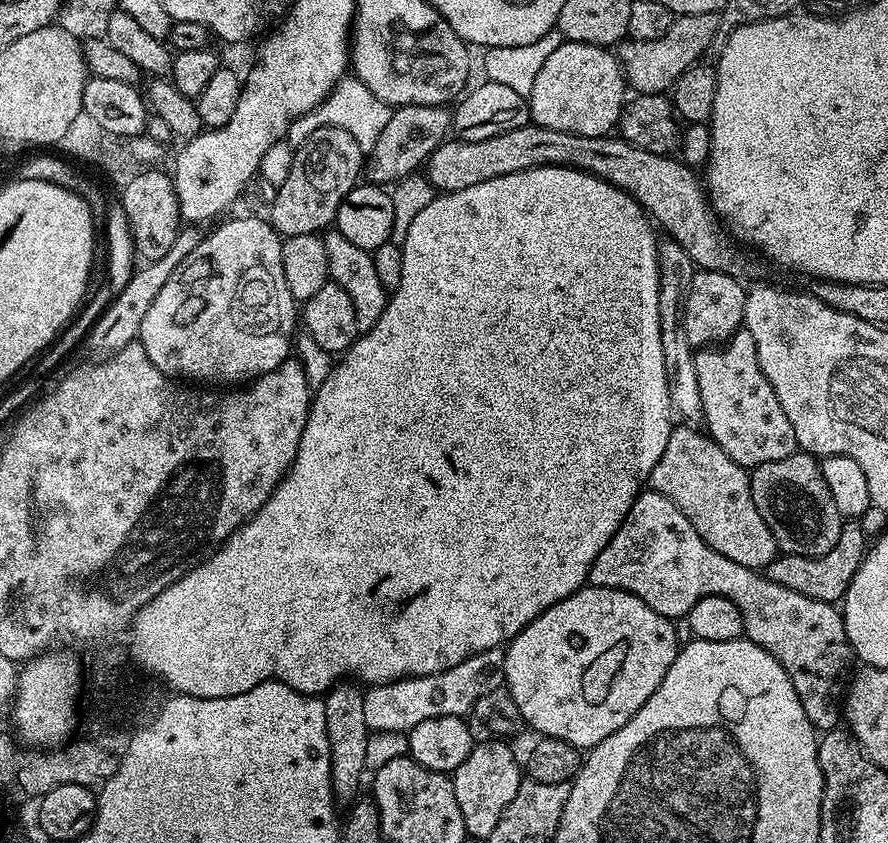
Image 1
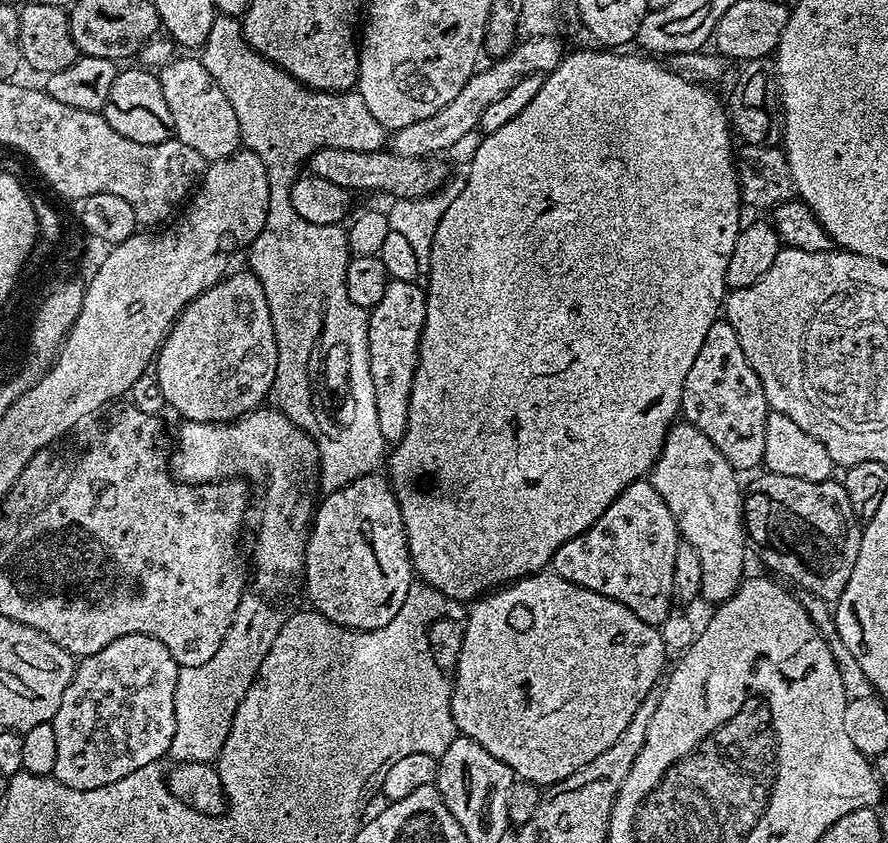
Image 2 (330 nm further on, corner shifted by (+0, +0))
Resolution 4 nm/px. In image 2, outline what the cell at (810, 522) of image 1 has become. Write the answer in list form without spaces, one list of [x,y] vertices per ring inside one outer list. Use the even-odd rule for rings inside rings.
[[[769,471],[763,475],[753,482],[753,500],[750,500],[746,508],[747,535],[751,543],[753,540],[758,547],[764,548],[760,552],[761,562],[769,568],[769,573],[777,572],[772,574],[785,576],[789,585],[797,584],[801,593],[829,602],[839,600],[842,590],[846,590],[846,582],[850,582],[850,570],[854,570],[854,562],[858,562],[861,534],[861,529],[854,523],[850,498],[846,498],[843,483],[836,478],[806,482],[806,478],[786,478],[786,474]]]

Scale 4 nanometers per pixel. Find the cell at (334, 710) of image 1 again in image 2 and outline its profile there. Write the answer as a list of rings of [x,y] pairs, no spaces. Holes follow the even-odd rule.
[[[373,474],[371,476],[363,476],[354,482],[350,482],[346,486],[342,486],[338,490],[327,493],[317,503],[312,517],[312,527],[308,530],[308,544],[304,548],[304,570],[302,573],[302,581],[304,580],[304,588],[308,591],[308,600],[315,611],[322,613],[326,618],[330,618],[330,622],[334,622],[343,628],[353,628],[359,632],[369,632],[370,630],[378,630],[384,628],[386,622],[394,622],[394,614],[398,614],[398,610],[402,610],[402,606],[406,602],[406,598],[413,591],[412,580],[414,581],[414,573],[412,571],[412,555],[408,553],[408,535],[404,529],[402,522],[402,510],[396,501],[396,495],[392,492],[392,485],[388,483],[383,475]]]

